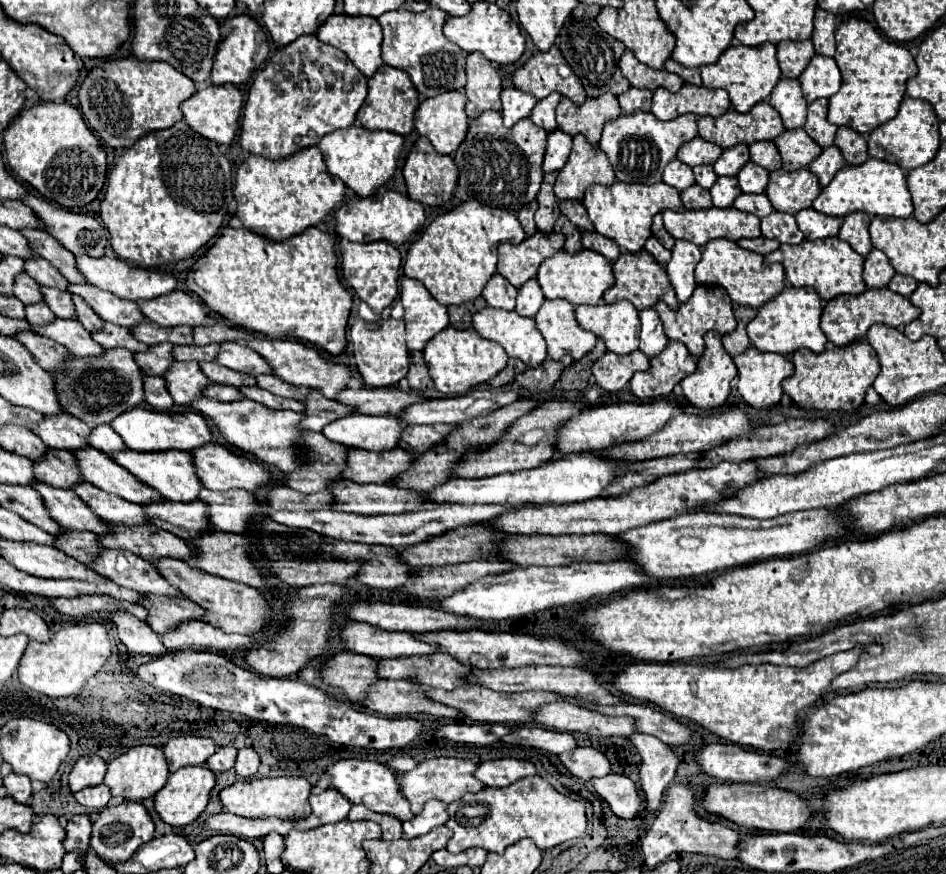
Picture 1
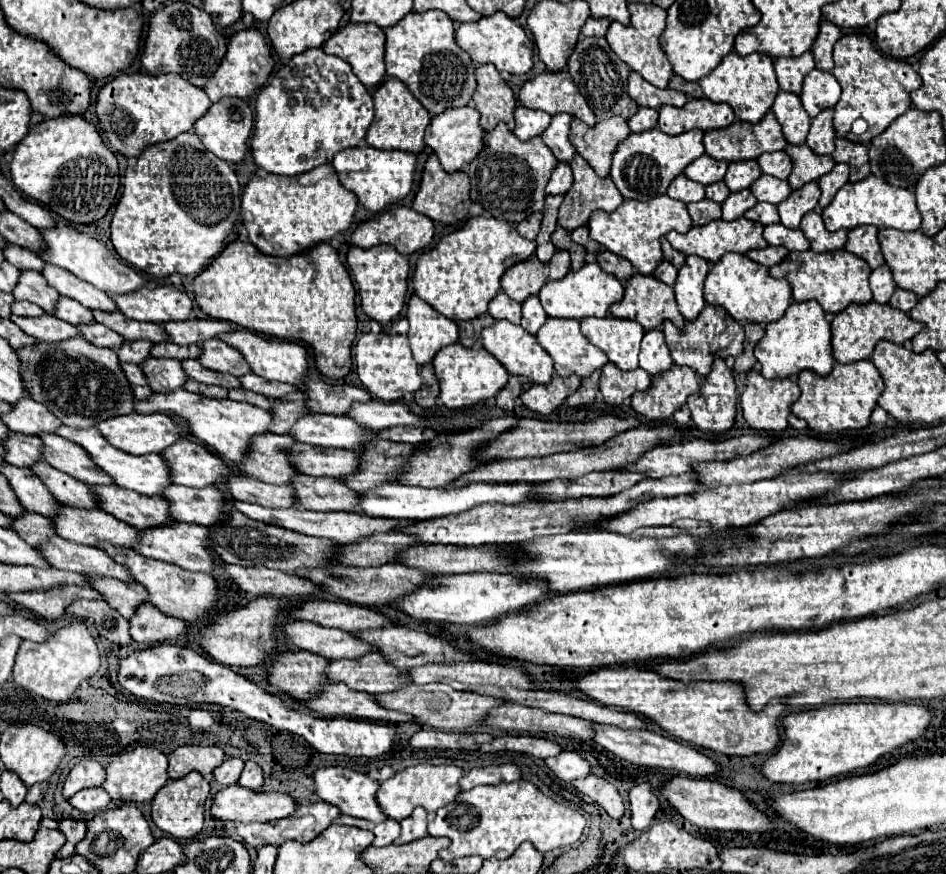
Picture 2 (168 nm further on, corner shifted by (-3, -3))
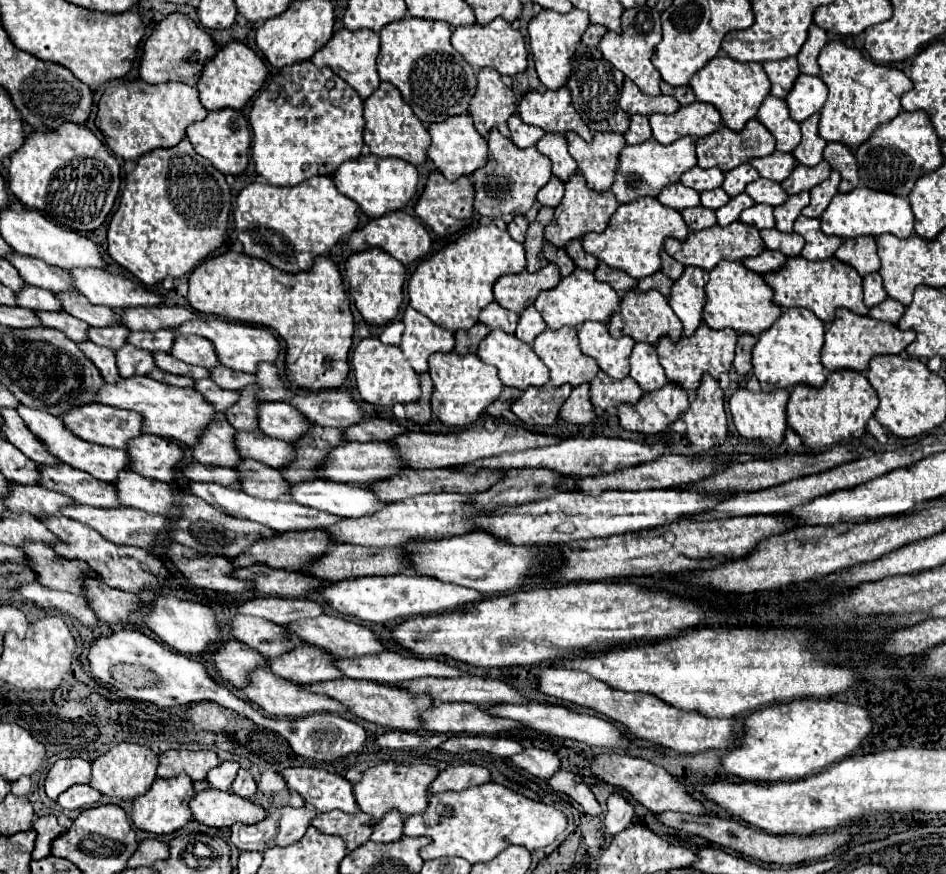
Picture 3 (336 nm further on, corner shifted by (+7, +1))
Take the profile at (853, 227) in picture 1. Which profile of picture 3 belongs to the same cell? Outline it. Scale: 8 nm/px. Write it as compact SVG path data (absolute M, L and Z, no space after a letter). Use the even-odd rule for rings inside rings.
M849 239L849 243L843 241L843 245L835 251L835 259L851 265L861 277L879 271L881 267L875 239Z

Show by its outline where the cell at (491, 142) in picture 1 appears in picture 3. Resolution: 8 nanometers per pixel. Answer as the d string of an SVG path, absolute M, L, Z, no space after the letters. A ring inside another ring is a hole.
M493 129L487 135L487 141L489 141L489 161L475 175L471 175L475 185L475 209L483 217L489 217L491 221L511 223L515 215L525 215L533 207L537 191L549 183L551 179L549 159L545 159L545 155L541 157L541 153L535 147L521 151L497 129Z

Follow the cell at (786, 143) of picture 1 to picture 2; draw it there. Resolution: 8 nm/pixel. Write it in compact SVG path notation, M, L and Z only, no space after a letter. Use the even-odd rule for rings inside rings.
M805 143L803 145L787 145L785 153L793 161L793 171L787 179L791 189L799 189L803 183L817 181L821 175L831 171L831 167L835 165L833 157L815 155Z

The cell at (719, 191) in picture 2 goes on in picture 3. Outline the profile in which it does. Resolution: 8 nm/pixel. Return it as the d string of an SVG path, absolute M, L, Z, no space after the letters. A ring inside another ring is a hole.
M721 187L717 191L701 193L701 205L707 207L707 209L713 209L713 211L717 211L723 205L727 205L727 201L729 201L729 195Z

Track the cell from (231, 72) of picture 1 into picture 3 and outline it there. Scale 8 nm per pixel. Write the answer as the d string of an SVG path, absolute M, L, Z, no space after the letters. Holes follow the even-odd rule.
M231 41L229 45L219 49L215 59L211 59L205 65L203 75L197 83L197 89L201 95L201 103L207 111L243 109L251 101L251 97L263 87L265 79L267 79L267 67L263 59L253 49L249 49L245 43Z

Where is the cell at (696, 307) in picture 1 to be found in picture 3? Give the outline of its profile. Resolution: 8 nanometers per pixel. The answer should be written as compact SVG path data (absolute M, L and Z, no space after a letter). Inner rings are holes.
M701 323L697 333L693 337L681 337L681 343L673 343L669 337L663 337L657 343L657 355L661 367L665 369L667 381L677 383L685 391L697 391L697 387L701 385L701 377L705 373L719 381L719 375L731 369L731 363L735 359L735 343L737 343L735 331L713 331L705 327L705 323Z

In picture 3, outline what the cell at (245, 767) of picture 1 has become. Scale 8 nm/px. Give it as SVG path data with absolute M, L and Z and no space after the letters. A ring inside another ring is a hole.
M239 769L239 775L237 775L237 779L233 781L231 791L233 791L235 795L243 797L243 799L251 799L251 797L255 795L257 785L255 785L255 781L253 781L253 777L251 777L251 773L249 773L247 769Z

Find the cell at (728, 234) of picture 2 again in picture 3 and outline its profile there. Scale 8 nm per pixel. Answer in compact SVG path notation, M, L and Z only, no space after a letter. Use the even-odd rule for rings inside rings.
M741 221L731 223L727 227L721 225L713 225L705 231L697 231L691 233L687 237L687 241L677 241L677 239L667 239L665 241L665 251L677 259L681 265L685 267L699 267L705 271L711 271L719 261L727 259L727 261L743 261L747 257L757 257L761 255L761 251L765 249L765 243L757 231L757 227L749 227Z

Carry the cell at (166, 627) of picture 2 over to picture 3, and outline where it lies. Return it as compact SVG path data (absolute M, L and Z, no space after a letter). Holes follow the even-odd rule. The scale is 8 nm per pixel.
M85 579L83 595L97 619L107 623L121 623L127 619L127 613L141 611L143 607L135 595L105 587L105 583L97 579Z

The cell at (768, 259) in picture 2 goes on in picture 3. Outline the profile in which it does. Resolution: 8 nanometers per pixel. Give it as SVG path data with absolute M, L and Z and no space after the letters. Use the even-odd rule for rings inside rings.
M765 249L757 259L745 259L743 265L747 269L751 269L753 273L765 275L765 273L771 273L771 271L779 271L785 265L785 257L781 253L777 253L777 251Z

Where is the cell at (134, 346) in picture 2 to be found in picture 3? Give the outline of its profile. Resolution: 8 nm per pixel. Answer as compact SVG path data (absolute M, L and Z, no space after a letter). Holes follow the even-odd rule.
M113 323L107 327L89 327L89 331L87 331L89 341L93 341L95 345L101 345L101 347L109 347L113 351L117 347L125 345L125 335L129 335L129 331L121 323Z

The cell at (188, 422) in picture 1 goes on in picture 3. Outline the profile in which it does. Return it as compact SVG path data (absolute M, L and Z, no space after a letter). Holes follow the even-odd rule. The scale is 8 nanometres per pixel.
M101 403L73 407L59 419L79 439L115 449L125 449L129 439L141 435L141 417L135 411L121 411Z

